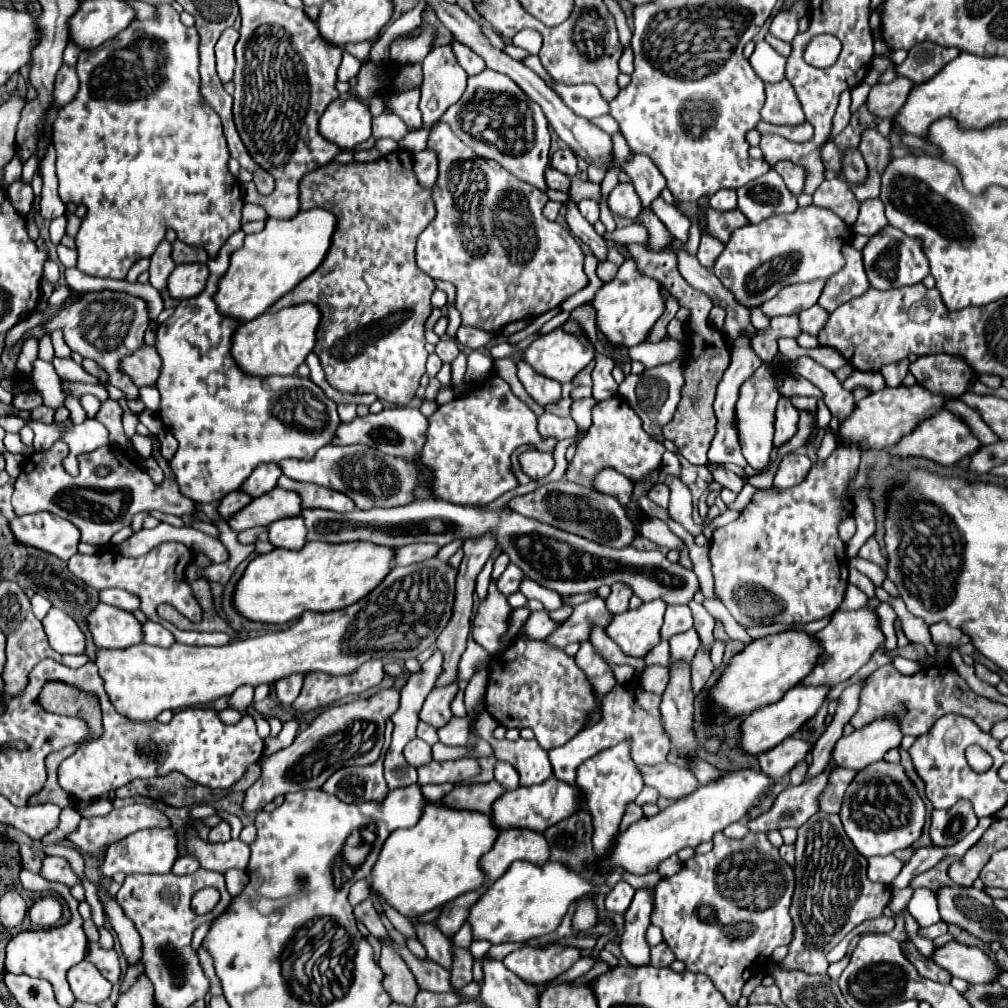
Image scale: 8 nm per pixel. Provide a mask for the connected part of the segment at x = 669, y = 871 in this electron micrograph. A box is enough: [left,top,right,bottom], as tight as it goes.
[658,857,682,877]

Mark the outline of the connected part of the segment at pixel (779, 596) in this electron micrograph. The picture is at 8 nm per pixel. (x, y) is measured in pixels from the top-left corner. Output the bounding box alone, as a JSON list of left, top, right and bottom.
[708,443,860,627]

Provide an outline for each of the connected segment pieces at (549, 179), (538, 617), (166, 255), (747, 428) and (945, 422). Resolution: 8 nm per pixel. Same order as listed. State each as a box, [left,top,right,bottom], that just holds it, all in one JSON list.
[[546,169,570,193],[516,611,558,639],[150,239,176,291],[736,363,780,469],[890,411,982,465]]

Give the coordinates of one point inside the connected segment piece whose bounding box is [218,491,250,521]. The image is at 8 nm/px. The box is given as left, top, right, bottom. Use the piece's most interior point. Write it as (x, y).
(233, 502)

